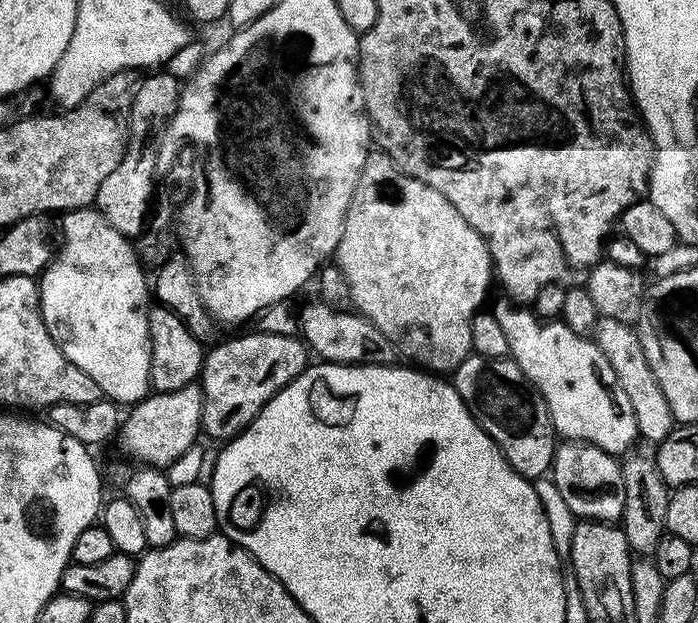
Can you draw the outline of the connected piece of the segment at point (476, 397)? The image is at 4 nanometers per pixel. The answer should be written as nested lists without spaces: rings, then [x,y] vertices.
[[[467,356],[451,373],[450,383],[462,398],[468,415],[474,417],[478,426],[498,445],[519,476],[534,481],[551,469],[558,433],[552,427],[544,397],[533,388],[515,360]]]

